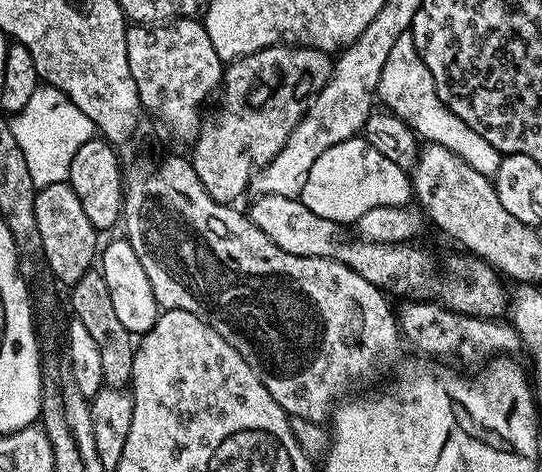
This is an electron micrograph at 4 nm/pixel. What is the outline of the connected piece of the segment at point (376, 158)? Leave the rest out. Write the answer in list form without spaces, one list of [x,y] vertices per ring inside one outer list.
[[[355,137],[332,145],[332,149],[316,157],[300,198],[316,217],[333,220],[342,217],[338,215],[357,217],[377,206],[407,206],[412,199],[412,179],[407,168],[388,161],[364,137]]]

